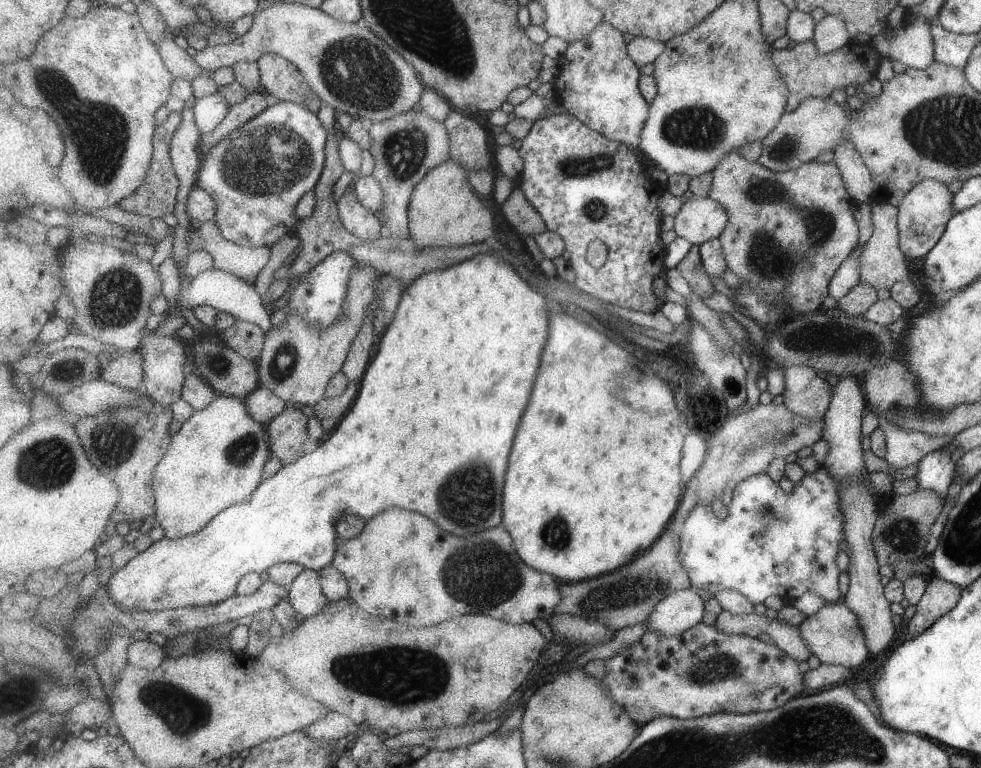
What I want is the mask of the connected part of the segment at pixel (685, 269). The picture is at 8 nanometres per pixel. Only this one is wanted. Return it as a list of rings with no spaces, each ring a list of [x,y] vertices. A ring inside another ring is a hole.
[[[693,245],[691,252],[678,264],[677,270],[701,298],[715,292],[711,275],[702,261],[701,245]]]

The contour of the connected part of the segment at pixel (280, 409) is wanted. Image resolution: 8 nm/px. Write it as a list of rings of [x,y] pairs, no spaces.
[[[259,387],[249,397],[245,399],[249,414],[268,426],[279,414],[282,414],[288,407],[277,394],[264,387]]]

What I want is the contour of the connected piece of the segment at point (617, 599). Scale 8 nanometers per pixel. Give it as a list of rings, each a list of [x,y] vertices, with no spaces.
[[[695,478],[689,481],[690,493],[684,496],[678,511],[673,515],[672,522],[645,555],[641,555],[617,571],[594,579],[578,583],[562,582],[560,585],[562,599],[555,608],[556,614],[567,613],[596,620],[618,631],[621,628],[635,626],[635,624],[647,620],[654,612],[658,602],[674,592],[692,587],[689,573],[686,572],[682,562],[678,559],[678,552],[682,541],[681,525],[698,504],[697,496],[691,493],[694,488],[697,488],[697,482],[698,480]]]

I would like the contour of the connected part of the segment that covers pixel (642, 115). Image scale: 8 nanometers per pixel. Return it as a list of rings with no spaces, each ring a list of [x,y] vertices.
[[[603,20],[587,38],[575,40],[569,44],[567,52],[563,54],[563,60],[561,60],[561,72],[554,83],[557,84],[555,88],[557,88],[557,97],[560,103],[575,118],[611,140],[639,148],[641,132],[643,132],[645,120],[649,118],[650,104],[643,96],[639,86],[641,76],[639,67],[629,54],[623,32]]]

